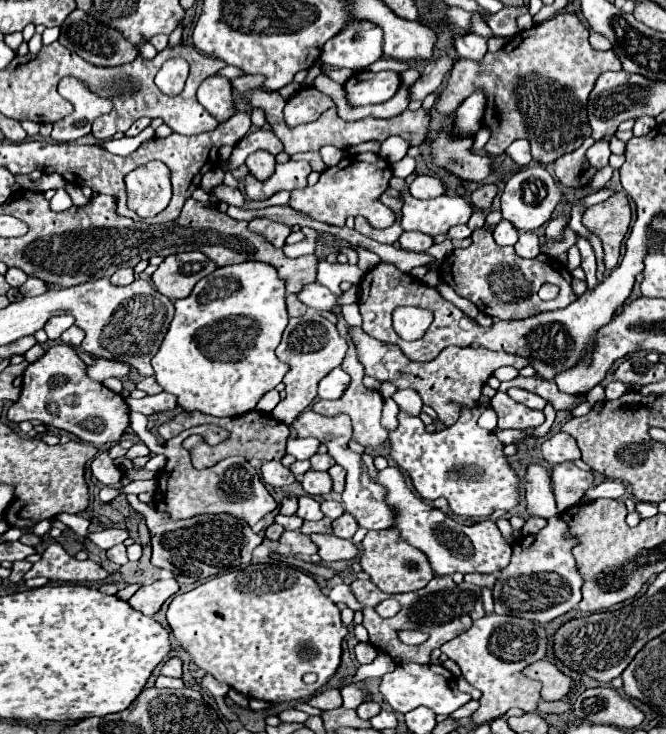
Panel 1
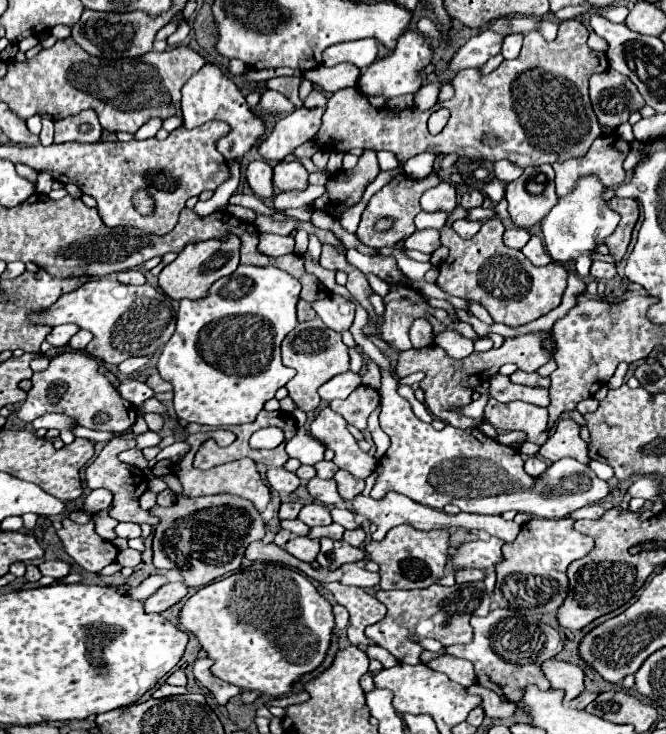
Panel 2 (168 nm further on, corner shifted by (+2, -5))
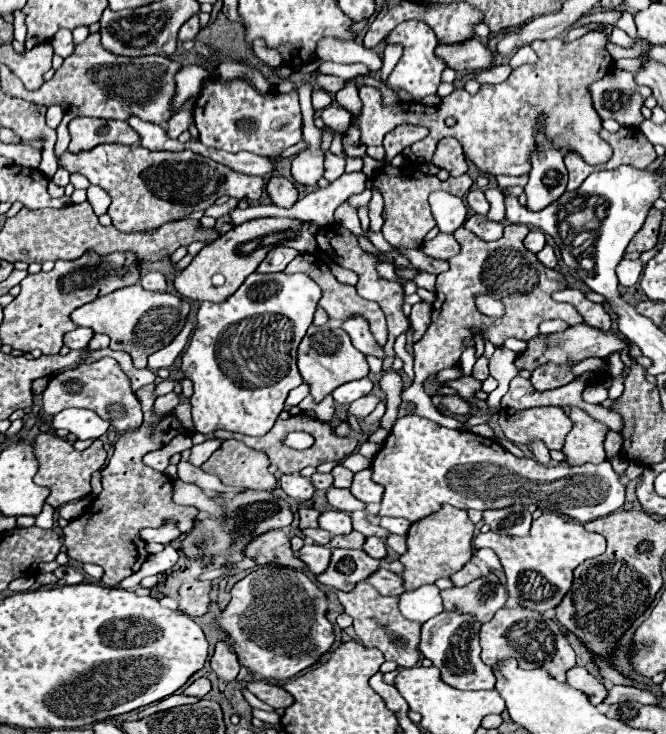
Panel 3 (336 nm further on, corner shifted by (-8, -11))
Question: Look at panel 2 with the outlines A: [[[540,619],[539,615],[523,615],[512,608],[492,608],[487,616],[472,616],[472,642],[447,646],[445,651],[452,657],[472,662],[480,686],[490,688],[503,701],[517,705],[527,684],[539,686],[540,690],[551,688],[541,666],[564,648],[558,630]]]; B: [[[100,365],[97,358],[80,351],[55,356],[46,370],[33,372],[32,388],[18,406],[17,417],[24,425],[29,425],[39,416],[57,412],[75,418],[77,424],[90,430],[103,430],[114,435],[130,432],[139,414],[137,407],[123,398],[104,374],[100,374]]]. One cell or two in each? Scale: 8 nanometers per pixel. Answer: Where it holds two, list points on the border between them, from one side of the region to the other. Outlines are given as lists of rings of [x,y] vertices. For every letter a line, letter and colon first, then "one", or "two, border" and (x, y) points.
A: one
B: one

